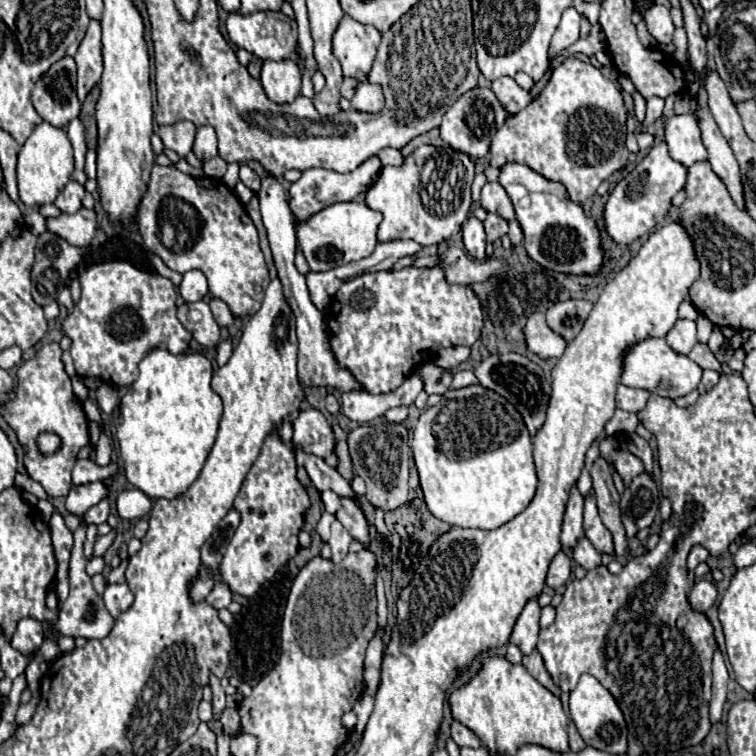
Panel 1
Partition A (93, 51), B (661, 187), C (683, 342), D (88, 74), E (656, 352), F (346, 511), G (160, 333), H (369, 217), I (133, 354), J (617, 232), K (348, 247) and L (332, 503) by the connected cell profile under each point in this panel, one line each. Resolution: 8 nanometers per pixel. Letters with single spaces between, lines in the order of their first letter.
A D
B J
C
E
F
G I
H K
L

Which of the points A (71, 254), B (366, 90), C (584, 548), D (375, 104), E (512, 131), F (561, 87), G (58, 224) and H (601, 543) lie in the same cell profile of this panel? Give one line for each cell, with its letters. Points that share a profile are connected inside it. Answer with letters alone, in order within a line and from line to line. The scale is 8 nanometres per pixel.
A
B D
C
E F
G
H

